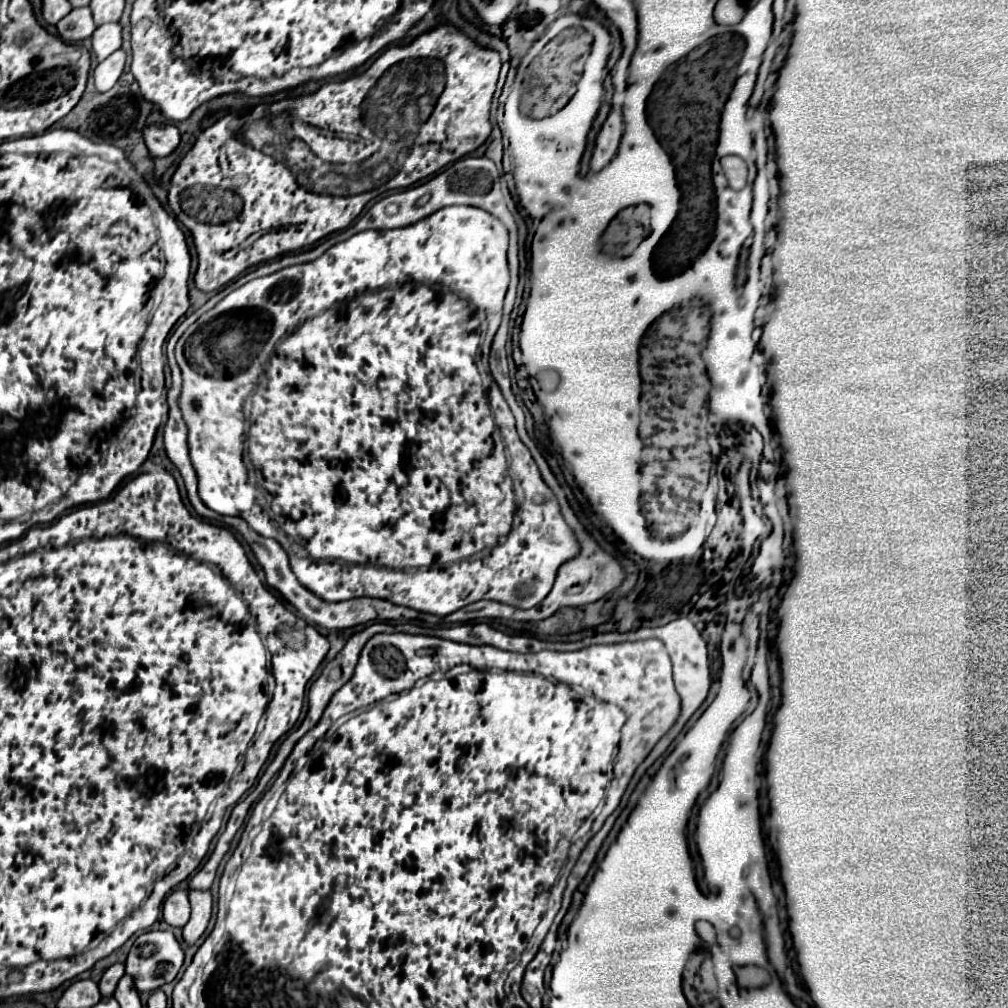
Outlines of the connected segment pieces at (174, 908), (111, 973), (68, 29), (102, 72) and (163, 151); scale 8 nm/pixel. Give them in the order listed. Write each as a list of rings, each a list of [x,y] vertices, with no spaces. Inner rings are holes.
[[[175,890],[163,904],[163,918],[167,924],[183,928],[191,918],[191,906],[185,890]]]
[[[113,964],[111,968],[107,968],[107,972],[103,974],[101,982],[99,982],[99,990],[103,996],[113,996],[115,988],[117,988],[117,982],[123,978],[125,974],[125,966],[123,964]]]
[[[83,6],[81,10],[71,10],[65,18],[61,18],[61,22],[57,24],[59,36],[65,42],[79,42],[83,38],[89,38],[93,34],[97,26],[93,24],[93,16],[91,16],[91,8]]]
[[[119,48],[95,68],[95,86],[99,92],[107,92],[115,86],[115,82],[123,74],[125,60],[127,60],[127,54],[125,54],[125,50]]]
[[[151,124],[145,130],[145,144],[151,156],[167,156],[179,144],[179,130],[175,128],[175,124]]]

